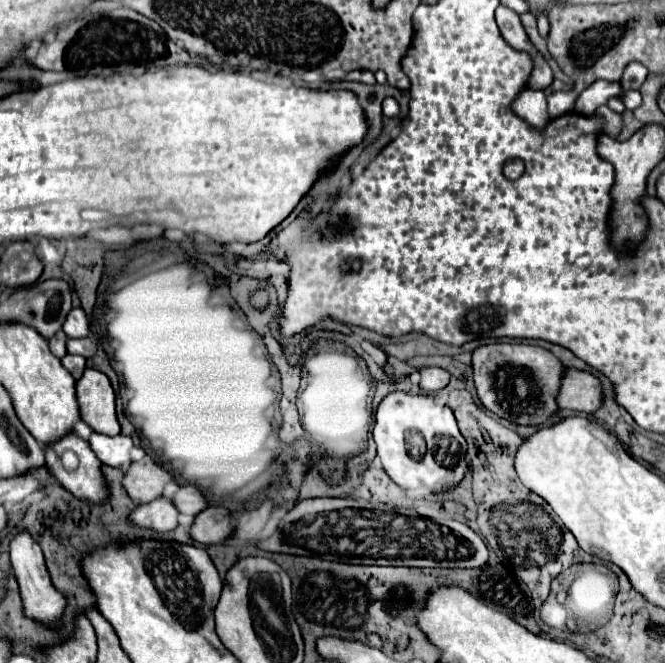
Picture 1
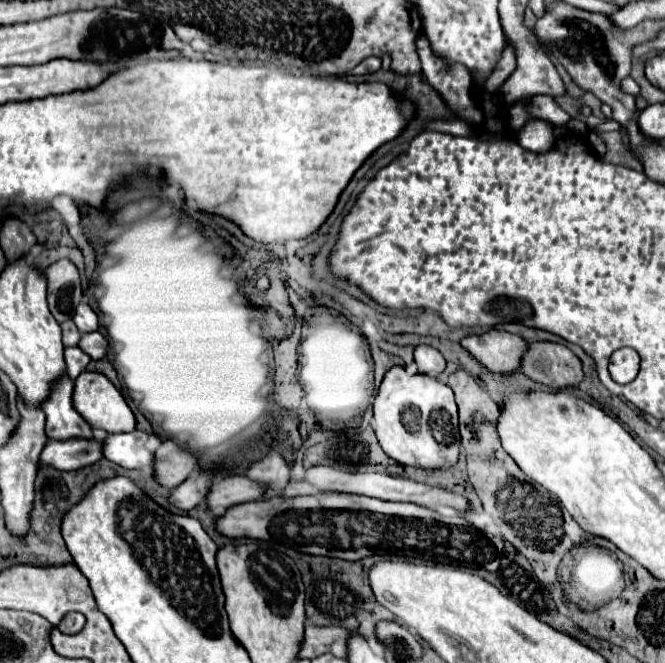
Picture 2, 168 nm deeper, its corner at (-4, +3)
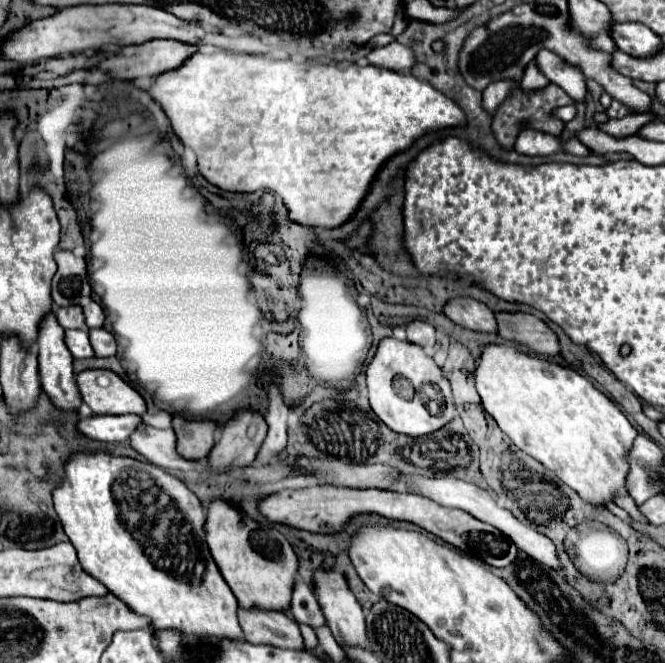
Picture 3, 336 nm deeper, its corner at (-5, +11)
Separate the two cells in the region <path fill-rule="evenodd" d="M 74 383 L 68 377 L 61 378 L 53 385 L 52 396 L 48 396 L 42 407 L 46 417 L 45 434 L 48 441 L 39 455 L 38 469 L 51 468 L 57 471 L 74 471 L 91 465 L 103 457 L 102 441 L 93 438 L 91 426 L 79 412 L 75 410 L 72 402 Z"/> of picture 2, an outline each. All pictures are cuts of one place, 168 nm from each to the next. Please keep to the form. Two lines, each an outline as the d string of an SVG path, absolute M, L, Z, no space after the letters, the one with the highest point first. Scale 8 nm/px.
M68 377L61 378L53 385L52 396L48 396L42 407L48 441L94 440L91 426L74 408L73 392L74 383Z
M47 441L39 455L38 469L51 468L57 471L74 471L91 465L103 457L102 441Z

